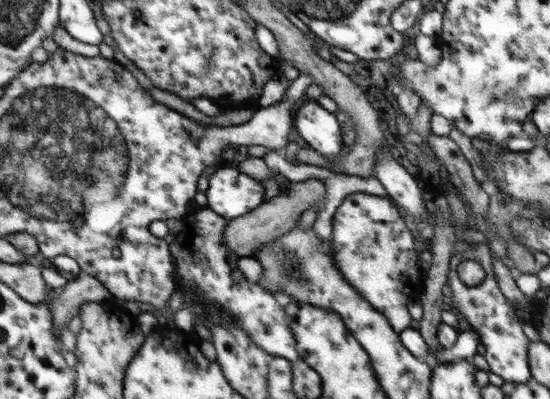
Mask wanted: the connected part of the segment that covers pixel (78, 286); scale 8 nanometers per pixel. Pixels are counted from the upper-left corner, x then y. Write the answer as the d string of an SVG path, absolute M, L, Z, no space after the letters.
M81 270L78 275L70 278L49 304L55 335L59 337L62 328L79 314L81 304L90 301L100 303L111 298L109 290L97 278Z

